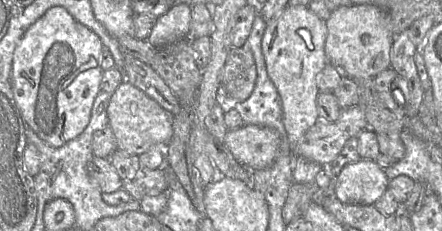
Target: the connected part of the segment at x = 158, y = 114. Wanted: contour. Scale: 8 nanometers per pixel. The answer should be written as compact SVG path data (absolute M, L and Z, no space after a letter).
M124 81L112 94L108 109L108 125L116 137L117 150L141 155L154 146L163 146L173 135L172 115L145 92Z

